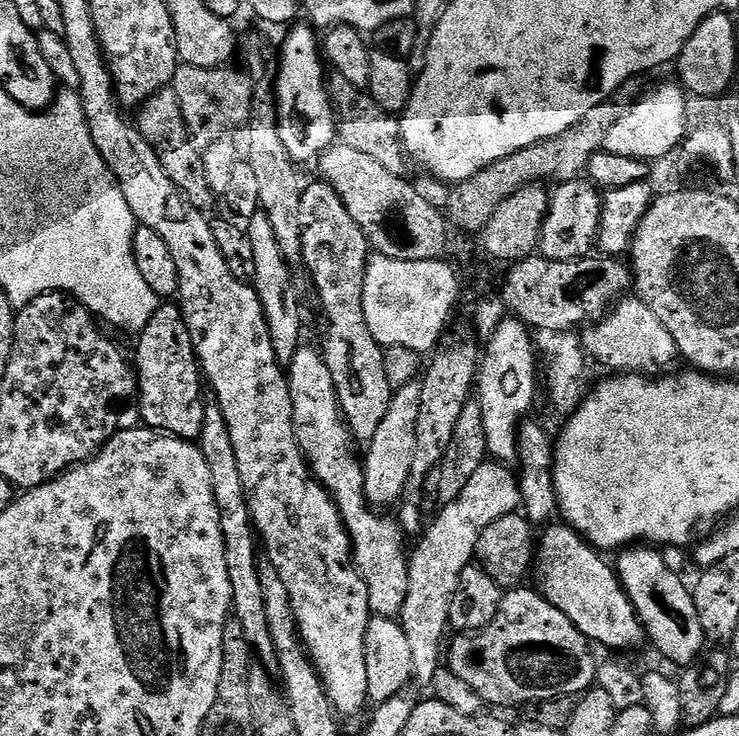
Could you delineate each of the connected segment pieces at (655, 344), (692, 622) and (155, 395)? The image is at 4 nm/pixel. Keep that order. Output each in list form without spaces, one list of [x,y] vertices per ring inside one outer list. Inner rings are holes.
[[[635,294],[625,295],[615,305],[614,314],[609,315],[599,326],[589,327],[582,339],[589,349],[600,348],[596,352],[597,358],[602,363],[609,364],[612,370],[620,372],[660,374],[671,369],[668,367],[678,360],[674,334],[662,326],[660,319],[654,315],[654,310],[650,310],[650,306],[646,306],[646,302],[642,302]]]
[[[629,546],[619,553],[620,561],[615,562],[614,568],[636,610],[637,619],[643,625],[647,639],[652,639],[653,646],[670,663],[687,666],[693,664],[695,660],[699,660],[706,648],[702,618],[698,618],[698,606],[692,597],[692,588],[684,585],[683,578],[656,552],[659,551],[652,546]]]
[[[172,302],[161,303],[136,344],[134,368],[138,373],[140,420],[149,428],[189,442],[199,441],[206,401],[200,397],[202,369],[184,321],[184,313]]]

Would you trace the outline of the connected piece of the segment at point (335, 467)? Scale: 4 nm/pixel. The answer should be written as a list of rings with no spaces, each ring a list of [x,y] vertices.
[[[302,346],[294,354],[291,364],[287,365],[286,375],[288,388],[292,391],[292,409],[294,410],[294,426],[296,440],[300,444],[300,451],[308,461],[313,476],[332,493],[336,502],[336,509],[344,519],[344,526],[348,530],[348,537],[352,540],[352,558],[360,576],[368,587],[368,611],[373,617],[386,616],[396,618],[401,615],[403,604],[406,602],[407,590],[411,576],[408,573],[410,565],[410,548],[404,545],[406,533],[400,526],[399,519],[379,516],[379,511],[373,510],[364,495],[364,467],[361,457],[356,457],[352,449],[354,437],[352,429],[348,427],[342,415],[340,398],[336,387],[336,380],[332,377],[332,364],[324,361],[314,349]]]

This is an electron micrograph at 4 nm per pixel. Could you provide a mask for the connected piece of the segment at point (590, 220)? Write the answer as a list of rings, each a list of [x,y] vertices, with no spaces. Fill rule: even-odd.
[[[588,178],[565,180],[557,188],[560,189],[551,195],[548,203],[538,252],[547,260],[578,260],[589,255],[597,247],[600,215],[604,209],[602,192]]]

